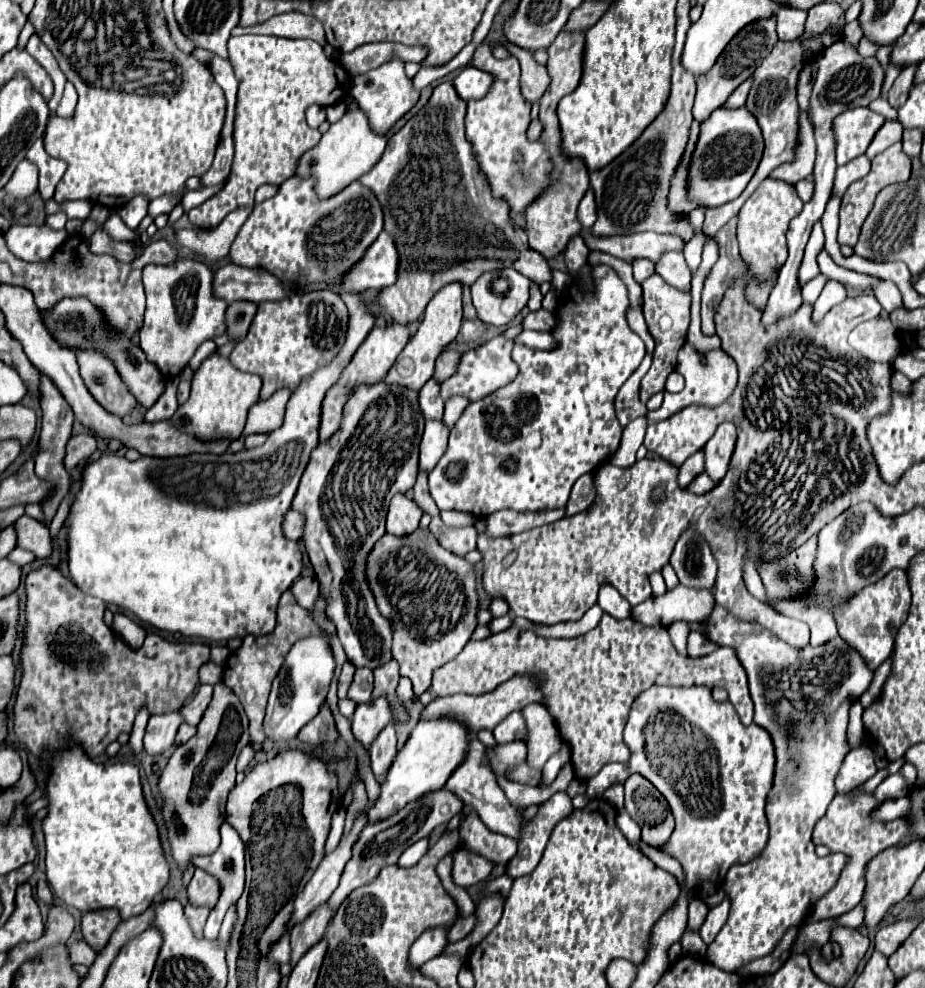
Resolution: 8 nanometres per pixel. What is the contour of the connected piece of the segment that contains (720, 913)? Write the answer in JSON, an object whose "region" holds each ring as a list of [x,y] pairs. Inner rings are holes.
{"region":[[[724,898],[718,906],[710,908],[710,912],[708,912],[708,916],[706,916],[706,922],[704,922],[702,928],[700,928],[700,936],[702,936],[702,940],[704,940],[706,944],[710,944],[710,942],[716,938],[716,934],[720,932],[720,928],[726,924],[726,920],[728,920],[728,910],[730,910],[730,900],[728,900],[728,898]]]}

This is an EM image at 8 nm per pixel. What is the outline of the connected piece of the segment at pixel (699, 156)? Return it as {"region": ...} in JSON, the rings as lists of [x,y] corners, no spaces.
{"region":[[[716,108],[702,124],[692,160],[688,166],[686,196],[700,208],[722,206],[740,196],[762,158],[764,142],[756,118],[746,108]]]}

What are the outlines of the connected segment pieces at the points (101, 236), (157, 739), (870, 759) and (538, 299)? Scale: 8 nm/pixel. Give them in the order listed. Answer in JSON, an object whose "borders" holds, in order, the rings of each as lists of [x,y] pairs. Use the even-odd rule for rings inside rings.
{"borders":[[[[96,230],[87,241],[90,252],[94,252],[94,254],[110,254],[110,256],[118,256],[118,258],[122,258],[122,254],[126,258],[134,256],[132,244],[128,244],[128,242],[114,242],[104,230]]],[[[178,712],[164,714],[164,716],[150,716],[144,736],[144,750],[150,756],[166,752],[172,746],[180,724],[182,724],[182,716]]],[[[858,746],[850,750],[836,774],[836,790],[838,792],[850,792],[852,786],[864,784],[868,778],[876,774],[874,764],[874,752],[868,746]]],[[[532,282],[530,286],[530,300],[528,300],[528,308],[534,312],[542,306],[542,292],[540,292],[540,286],[536,282]]]]}

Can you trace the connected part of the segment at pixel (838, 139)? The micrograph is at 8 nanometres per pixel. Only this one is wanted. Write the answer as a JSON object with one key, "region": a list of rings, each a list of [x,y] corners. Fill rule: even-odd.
{"region":[[[854,108],[838,114],[832,122],[838,164],[842,166],[852,158],[864,154],[882,124],[884,116],[872,112],[870,108]]]}

